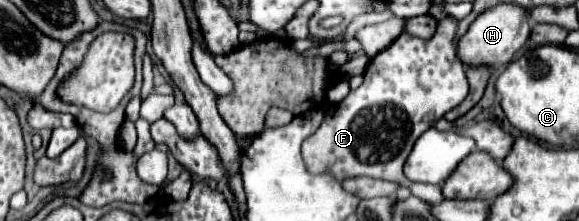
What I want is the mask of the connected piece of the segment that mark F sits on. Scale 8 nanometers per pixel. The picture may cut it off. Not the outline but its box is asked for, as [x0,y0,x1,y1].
[303,18,469,204]

